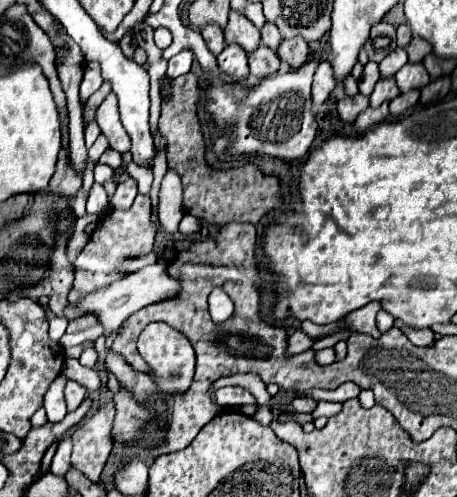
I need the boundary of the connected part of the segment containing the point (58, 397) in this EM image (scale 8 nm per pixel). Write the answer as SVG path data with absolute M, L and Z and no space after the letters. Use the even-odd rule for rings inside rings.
M59 375L53 385L49 387L47 395L45 395L45 409L47 409L47 419L49 421L61 421L67 413L65 407L65 399L63 399L63 385L65 385L65 377Z

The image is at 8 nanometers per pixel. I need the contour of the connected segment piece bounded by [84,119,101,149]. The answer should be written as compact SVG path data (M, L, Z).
M94 119L84 130L85 146L89 149L100 135L101 130Z

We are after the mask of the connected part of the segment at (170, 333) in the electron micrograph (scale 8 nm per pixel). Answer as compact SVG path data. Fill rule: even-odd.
M161 321L149 323L137 339L137 351L151 367L147 375L153 379L153 383L157 385L157 393L161 393L167 403L171 403L177 395L183 395L189 389L195 373L195 351L181 331Z

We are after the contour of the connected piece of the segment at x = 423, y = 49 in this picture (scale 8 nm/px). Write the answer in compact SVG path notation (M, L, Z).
M413 37L411 43L407 45L409 63L419 63L419 61L423 61L423 57L429 55L431 51L433 51L433 47L431 47L425 39L421 39L421 37Z

